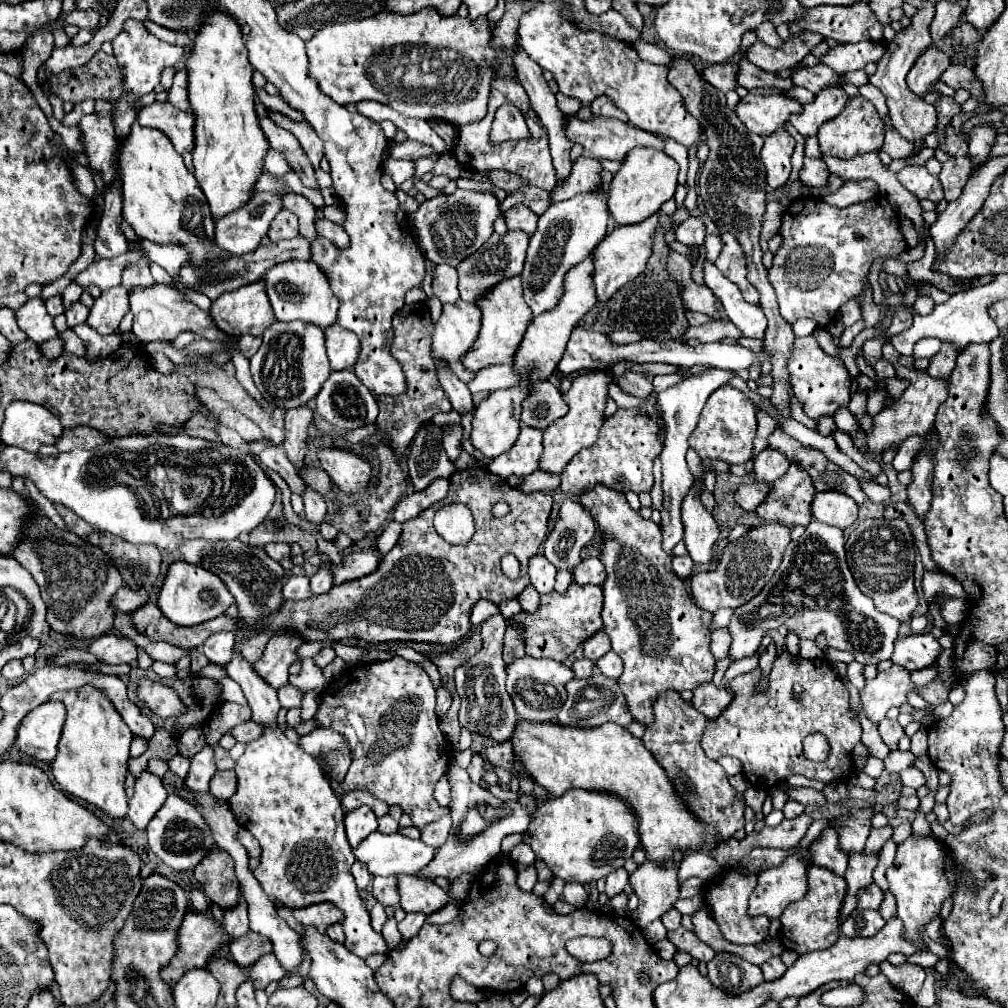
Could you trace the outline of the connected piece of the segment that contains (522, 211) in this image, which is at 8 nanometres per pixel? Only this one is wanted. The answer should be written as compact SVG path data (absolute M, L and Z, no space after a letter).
M521 203L505 211L505 223L509 231L525 231L527 235L533 235L533 231L537 229L537 219L539 215Z

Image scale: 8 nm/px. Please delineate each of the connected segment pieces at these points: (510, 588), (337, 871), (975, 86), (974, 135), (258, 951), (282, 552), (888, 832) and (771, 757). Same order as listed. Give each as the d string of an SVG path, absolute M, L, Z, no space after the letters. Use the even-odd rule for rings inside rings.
M485 467L459 469L449 481L447 497L403 525L397 545L383 555L373 575L335 585L329 593L309 601L285 601L281 609L271 615L271 631L291 627L307 641L323 643L355 637L371 645L415 641L455 647L471 633L469 617L479 599L499 605L501 601L519 597L529 585L527 561L539 551L539 545L547 537L553 497L543 491L525 495L509 487L507 481L497 479L497 475ZM499 501L509 505L509 513L501 519L493 515L493 505ZM449 503L467 505L475 517L475 535L467 545L447 543L433 527L435 511ZM505 553L513 553L519 559L519 579L509 579L501 571L499 563Z
M281 729L265 731L257 741L247 743L245 753L235 763L237 773L237 791L229 797L229 807L241 827L249 829L261 845L261 865L255 869L255 877L263 885L263 891L281 901L289 909L299 909L301 905L313 903L333 903L345 913L345 947L357 957L369 957L375 953L387 953L385 939L373 931L371 917L365 901L361 899L355 879L351 875L351 865L355 863L355 855L347 843L343 819L345 813L341 809L339 795L331 789L329 779L323 775L319 761L305 751L297 743L291 743Z
M953 63L953 67L949 67L943 75L941 81L945 81L949 87L953 89L967 89L973 97L981 97L981 83L977 83L977 79L973 79L973 69L967 69L963 65Z
M977 125L969 131L969 155L971 155L971 161L973 161L973 167L979 167L981 163L985 163L989 159L989 149L991 149L991 143L995 139L995 129L989 127L989 125Z
M249 931L241 939L229 943L229 951L231 951L231 959L235 963L239 963L239 965L251 965L261 955L271 953L273 947L271 947L271 941L267 937L261 937L259 933Z
M267 543L265 547L263 547L275 561L281 561L281 559L285 559L285 557L289 557L289 545L287 543Z
M885 825L885 827L881 828L872 828L864 851L867 854L877 854L891 835L893 835L893 827L891 827L891 825Z
M781 653L773 663L767 693L761 693L761 695L753 693L753 687L757 681L759 681L759 671L753 671L753 673L739 675L729 683L729 687L733 687L733 691L735 691L735 699L717 719L711 719L707 723L703 737L701 737L701 747L703 747L705 755L709 755L709 759L713 759L713 761L717 761L723 755L737 757L743 763L745 779L755 789L779 787L779 783L785 783L787 777L791 777L791 775L803 775L803 777L809 777L809 779L815 779L815 781L827 783L827 785L835 783L835 781L837 783L849 781L855 775L853 757L849 753L861 741L861 725L851 721L851 717L849 717L849 693L843 687L841 679L835 675L831 663L827 663L823 659L815 659L815 661L803 659L801 663L793 665L791 655ZM795 683L799 683L803 687L803 691L799 693L797 699L795 699L795 691L793 691ZM811 733L821 733L827 737L829 757L825 761L819 761L819 763L809 761L803 755L803 739Z

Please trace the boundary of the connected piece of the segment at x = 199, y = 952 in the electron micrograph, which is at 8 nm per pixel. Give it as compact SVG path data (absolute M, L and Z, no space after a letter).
M187 911L177 929L177 955L173 955L169 965L161 969L161 979L167 985L177 983L177 979L191 967L205 967L207 959L225 943L229 943L229 935L225 935L221 923L213 917Z

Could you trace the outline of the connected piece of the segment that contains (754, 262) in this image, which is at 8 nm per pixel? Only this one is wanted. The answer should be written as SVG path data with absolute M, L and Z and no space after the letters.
M675 59L669 67L669 83L681 93L685 109L701 123L707 145L709 145L709 157L703 163L703 171L699 175L699 197L703 199L705 213L711 217L711 221L717 225L719 231L729 231L735 235L735 239L741 243L745 257L747 257L747 279L757 287L759 291L759 307L765 311L765 317L769 319L769 327L763 337L763 351L769 355L771 361L771 375L773 375L773 395L771 405L775 413L783 419L791 419L791 383L789 383L789 371L787 361L793 349L795 335L791 331L791 325L781 319L777 309L777 299L771 283L767 281L767 269L761 263L761 247L759 247L759 229L761 219L765 213L765 167L761 163L761 147L763 137L753 135L739 119L735 119L735 113L725 103L725 93L705 83L697 71L697 67L687 59Z

